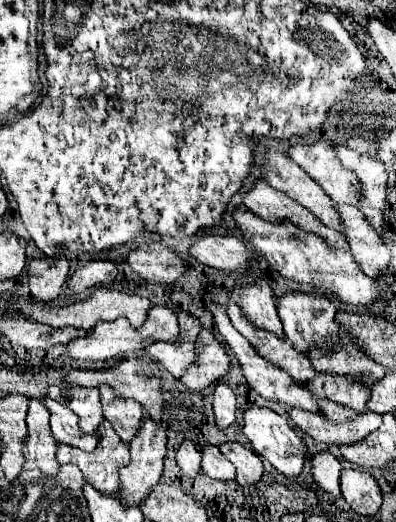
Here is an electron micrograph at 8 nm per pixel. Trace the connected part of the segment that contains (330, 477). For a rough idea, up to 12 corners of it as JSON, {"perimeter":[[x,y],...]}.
{"perimeter":[[331,452],[311,458],[317,486],[335,498],[339,490],[341,462]]}

